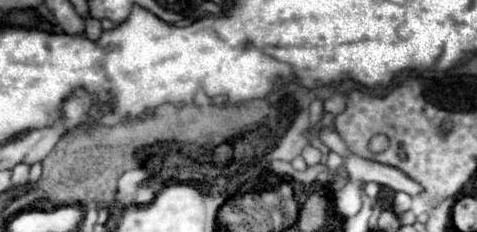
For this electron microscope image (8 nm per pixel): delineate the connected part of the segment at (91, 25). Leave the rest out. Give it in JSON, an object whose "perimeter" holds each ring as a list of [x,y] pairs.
{"perimeter":[[[85,17],[85,33],[89,39],[97,39],[101,35],[101,21],[95,17]]]}

